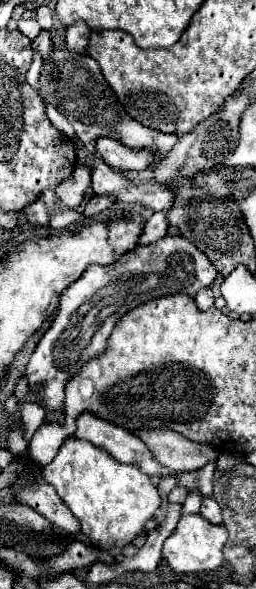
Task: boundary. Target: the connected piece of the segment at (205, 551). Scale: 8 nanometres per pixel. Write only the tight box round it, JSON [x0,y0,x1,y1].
[162,514,228,572]

